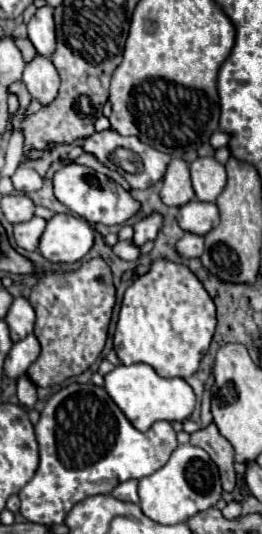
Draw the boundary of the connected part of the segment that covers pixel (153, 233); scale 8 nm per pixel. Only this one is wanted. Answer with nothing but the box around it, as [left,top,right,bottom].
[133,211,163,245]

